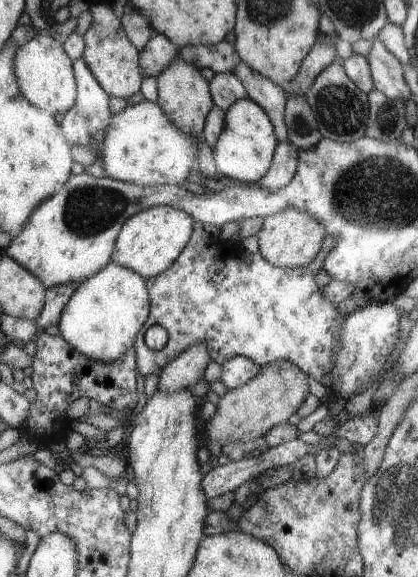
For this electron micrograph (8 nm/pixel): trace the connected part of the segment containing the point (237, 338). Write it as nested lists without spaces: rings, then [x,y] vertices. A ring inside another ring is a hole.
[[[194,222],[193,230],[191,234],[191,238],[188,240],[188,243],[185,244],[184,250],[177,255],[175,262],[173,262],[172,266],[166,268],[163,272],[160,272],[159,275],[155,275],[154,277],[149,277],[147,279],[148,291],[149,291],[149,300],[152,303],[152,307],[149,308],[149,316],[145,319],[142,330],[147,330],[149,326],[153,324],[159,324],[165,328],[168,339],[166,344],[158,351],[149,349],[145,343],[143,342],[143,338],[141,335],[136,337],[134,344],[134,351],[136,354],[136,370],[143,377],[147,376],[147,374],[151,374],[151,372],[155,372],[155,370],[167,366],[168,362],[171,362],[176,356],[179,356],[184,350],[187,350],[189,347],[194,345],[203,345],[205,346],[205,350],[207,350],[207,355],[209,357],[210,362],[215,362],[218,365],[222,365],[224,362],[227,362],[229,359],[234,358],[235,356],[243,356],[250,358],[255,364],[259,366],[275,362],[276,360],[289,361],[293,364],[297,365],[297,368],[301,369],[301,372],[306,373],[308,376],[313,378],[316,381],[319,381],[323,374],[327,374],[332,368],[335,358],[335,350],[336,346],[340,343],[339,336],[341,327],[343,327],[343,322],[345,316],[343,316],[338,310],[336,310],[336,304],[333,303],[325,297],[323,294],[323,288],[317,286],[315,283],[315,274],[317,274],[318,270],[322,269],[322,264],[326,260],[326,256],[328,252],[332,250],[333,245],[336,240],[334,236],[325,235],[323,243],[315,258],[311,263],[307,264],[307,266],[293,267],[293,268],[283,268],[277,267],[276,265],[272,265],[269,261],[266,261],[264,257],[262,257],[258,252],[249,256],[249,260],[247,260],[247,254],[245,254],[245,250],[243,250],[243,256],[241,254],[237,254],[237,256],[232,256],[230,253],[232,244],[227,242],[217,241],[217,238],[209,235],[205,230],[203,230],[202,223]]]

